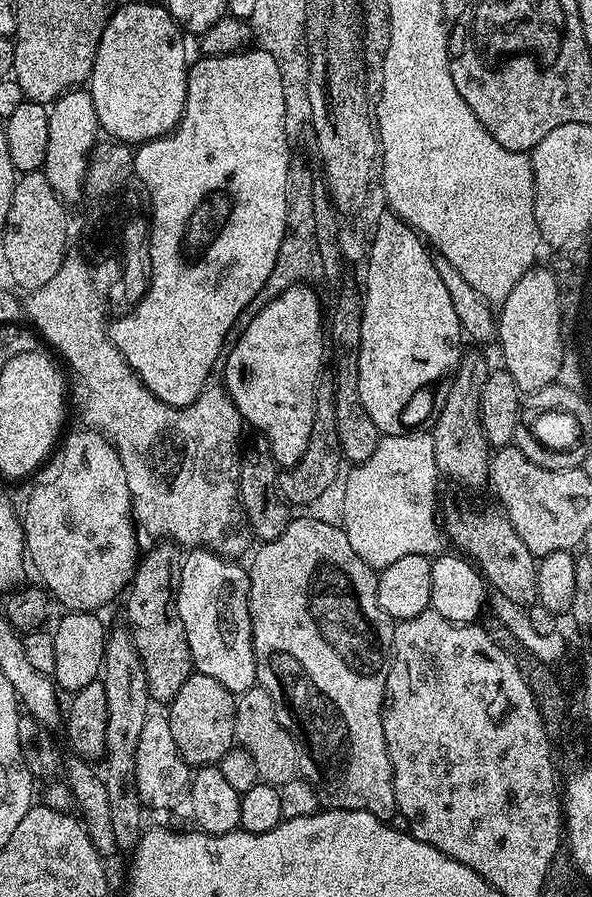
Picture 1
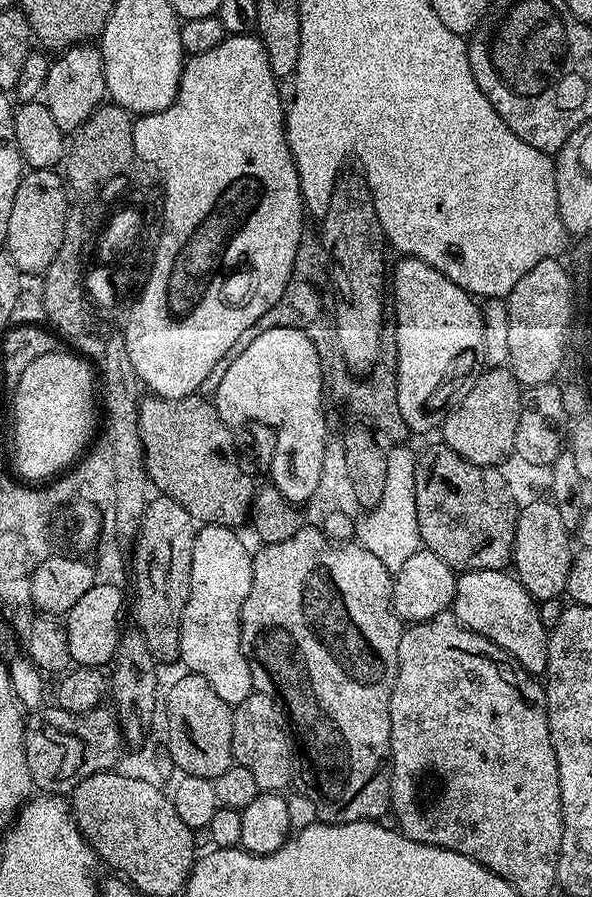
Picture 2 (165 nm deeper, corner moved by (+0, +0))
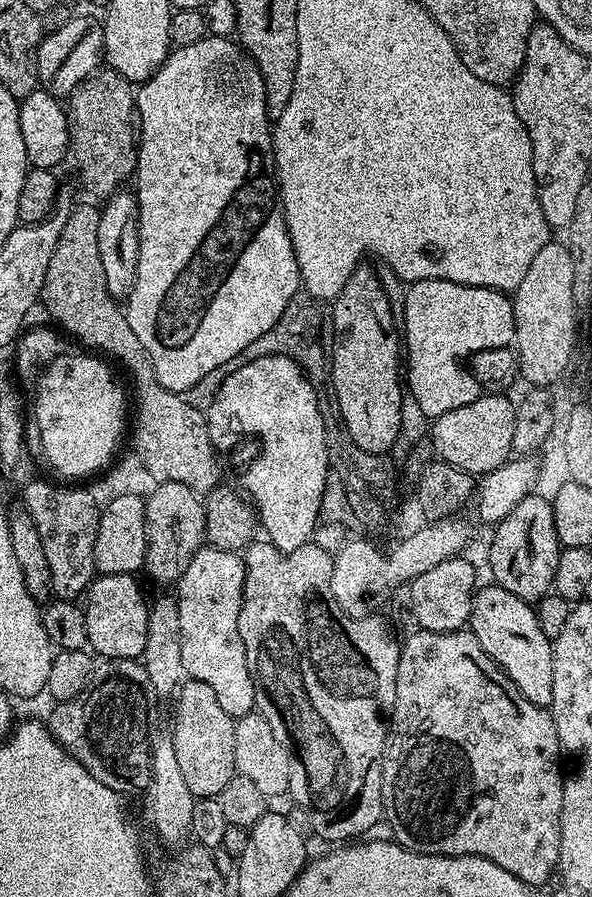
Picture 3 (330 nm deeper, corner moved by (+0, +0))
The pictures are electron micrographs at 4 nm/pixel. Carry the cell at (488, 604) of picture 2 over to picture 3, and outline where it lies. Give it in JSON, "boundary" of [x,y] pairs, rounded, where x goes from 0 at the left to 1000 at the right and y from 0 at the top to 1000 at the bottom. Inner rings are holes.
{"boundary":[[[824,649],[824,652],[806,654],[804,664],[797,668],[797,679],[791,686],[791,696],[807,711],[814,725],[838,740],[851,746],[851,749],[875,765],[882,778],[895,778],[895,783],[914,787],[931,786],[936,774],[936,738],[932,737],[932,713],[916,702],[916,698],[905,688],[905,679],[894,670],[875,667],[875,662],[861,662],[848,652]]]}

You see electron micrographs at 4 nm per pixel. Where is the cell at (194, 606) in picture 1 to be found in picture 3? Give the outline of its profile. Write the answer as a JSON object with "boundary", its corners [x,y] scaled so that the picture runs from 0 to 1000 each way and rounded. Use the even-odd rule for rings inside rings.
{"boundary":[[[340,609],[328,618],[321,631],[307,640],[296,657],[294,666],[301,676],[306,695],[307,742],[323,757],[348,760],[368,778],[382,796],[404,800],[432,788],[432,763],[416,738],[409,711],[402,707],[402,685],[412,670],[412,625],[397,615]]]}

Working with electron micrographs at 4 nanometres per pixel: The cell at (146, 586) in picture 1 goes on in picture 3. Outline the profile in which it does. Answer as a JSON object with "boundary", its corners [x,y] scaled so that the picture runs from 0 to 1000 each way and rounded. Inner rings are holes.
{"boundary":[[[272,535],[248,550],[243,567],[250,612],[242,637],[250,638],[264,651],[296,652],[307,644],[314,631],[321,631],[328,618],[346,605],[345,557],[321,542],[307,542],[307,537]]]}

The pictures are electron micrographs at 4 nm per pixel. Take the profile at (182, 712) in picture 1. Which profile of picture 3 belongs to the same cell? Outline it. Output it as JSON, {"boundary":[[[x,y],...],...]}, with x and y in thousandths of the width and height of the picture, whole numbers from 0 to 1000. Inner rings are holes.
{"boundary":[[[318,756],[296,773],[297,804],[287,809],[296,844],[309,862],[309,871],[331,890],[370,889],[382,872],[400,864],[395,849],[395,814],[399,803],[368,784],[361,769],[348,760]]]}

